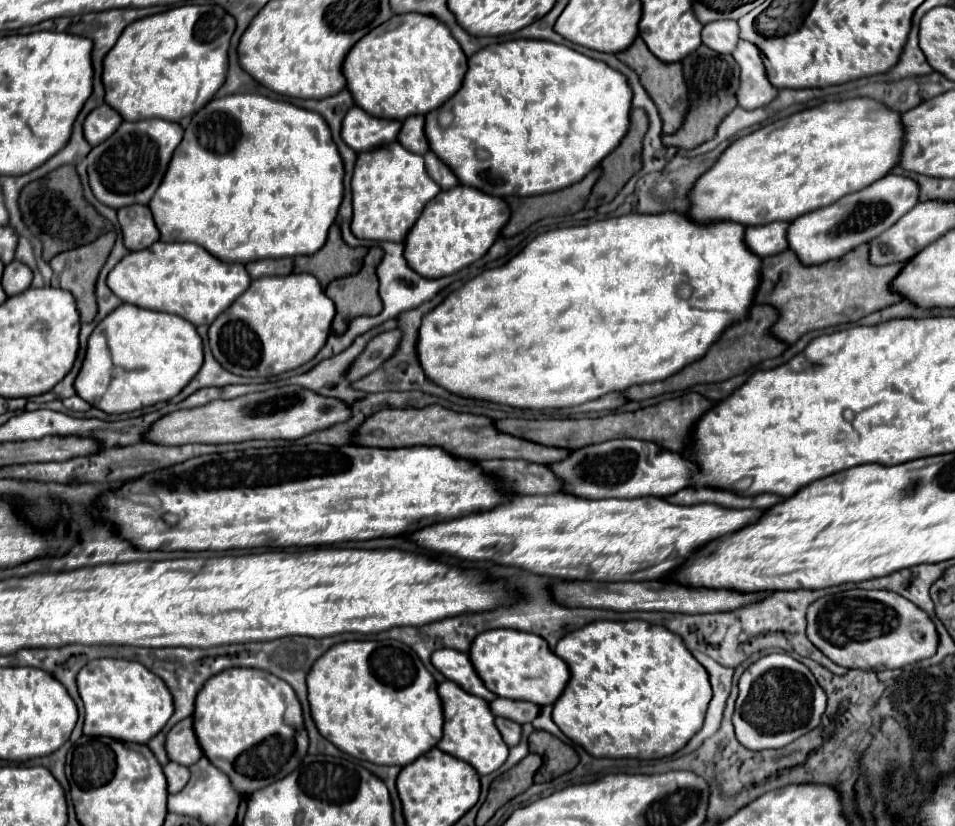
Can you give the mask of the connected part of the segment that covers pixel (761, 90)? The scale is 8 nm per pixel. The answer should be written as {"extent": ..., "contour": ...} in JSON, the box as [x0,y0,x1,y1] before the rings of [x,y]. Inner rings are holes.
{"extent":[733,40,779,110],"contour":[[[739,40],[733,58],[741,68],[741,86],[737,92],[739,106],[745,110],[755,110],[771,104],[779,90],[775,90],[775,86],[767,80],[759,48],[747,40]]]}

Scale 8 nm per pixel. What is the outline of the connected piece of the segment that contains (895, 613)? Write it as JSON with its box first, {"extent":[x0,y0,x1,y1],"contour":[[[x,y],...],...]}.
{"extent":[807,588,939,672],"contour":[[[859,588],[815,600],[807,610],[807,636],[835,664],[875,672],[931,658],[939,644],[931,618],[907,598],[889,590]]]}

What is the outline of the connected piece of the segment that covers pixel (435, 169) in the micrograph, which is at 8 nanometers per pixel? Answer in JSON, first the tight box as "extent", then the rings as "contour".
{"extent":[423,152,459,190],"contour":[[[427,152],[423,158],[425,158],[425,166],[427,166],[429,176],[431,176],[443,190],[455,188],[455,186],[459,184],[459,180],[457,180],[457,176],[453,174],[453,170],[451,170],[443,160],[439,160],[433,152]]]}

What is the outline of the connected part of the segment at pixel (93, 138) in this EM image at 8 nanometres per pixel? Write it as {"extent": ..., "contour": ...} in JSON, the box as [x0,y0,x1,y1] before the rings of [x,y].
{"extent":[83,104,123,146],"contour":[[[103,104],[99,108],[95,108],[87,118],[85,118],[85,124],[83,124],[83,132],[85,132],[85,138],[91,146],[97,146],[101,144],[103,140],[107,140],[117,128],[119,124],[123,124],[123,118],[117,110],[113,110],[109,104]]]}

